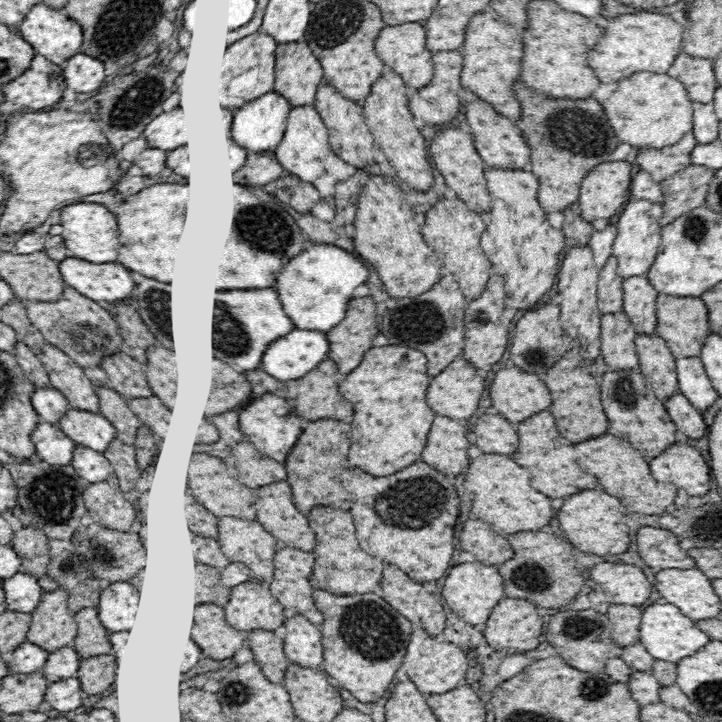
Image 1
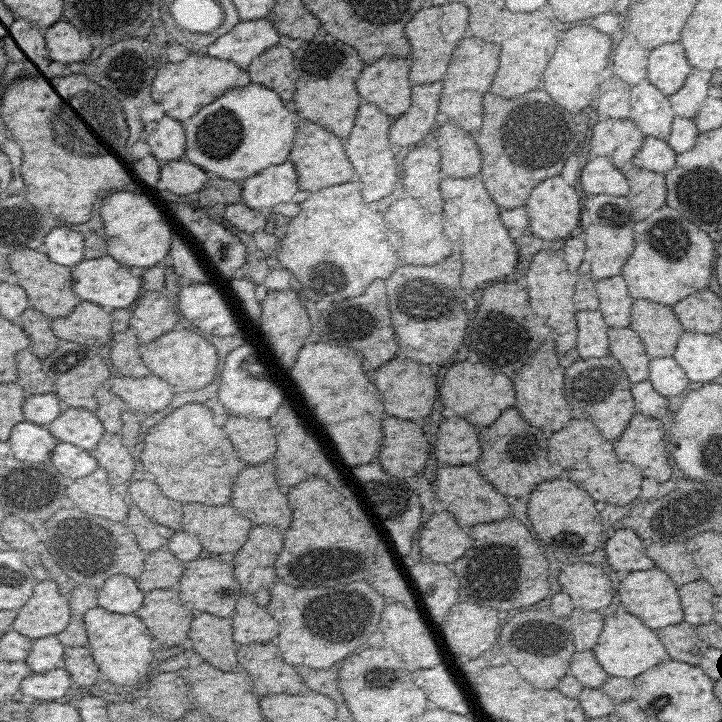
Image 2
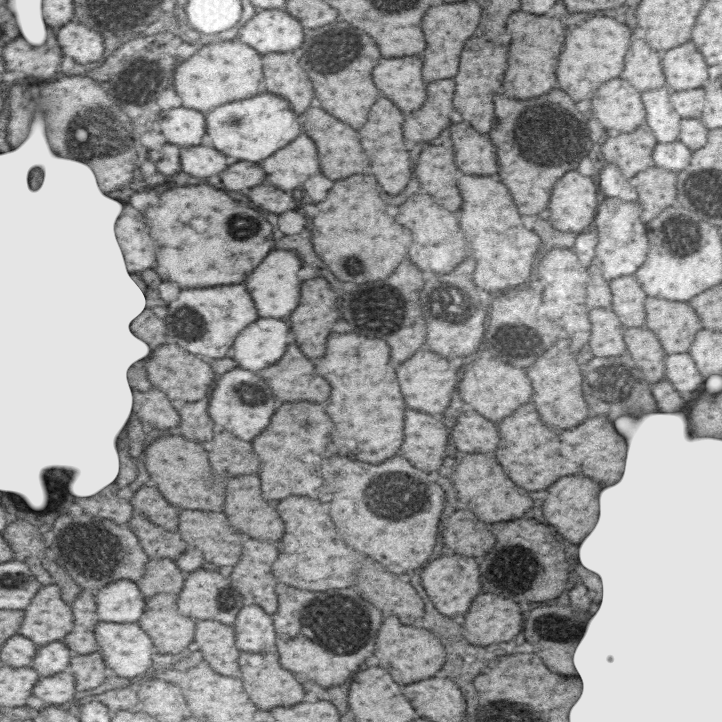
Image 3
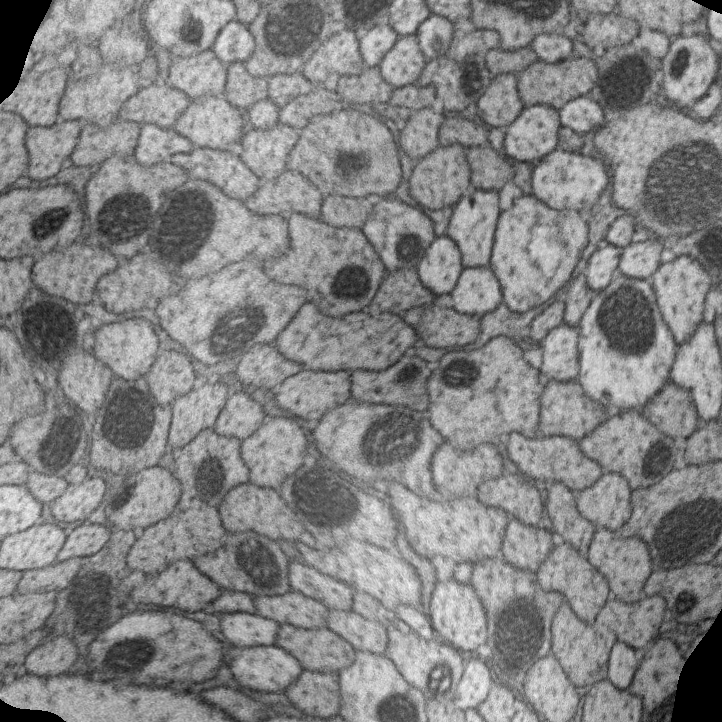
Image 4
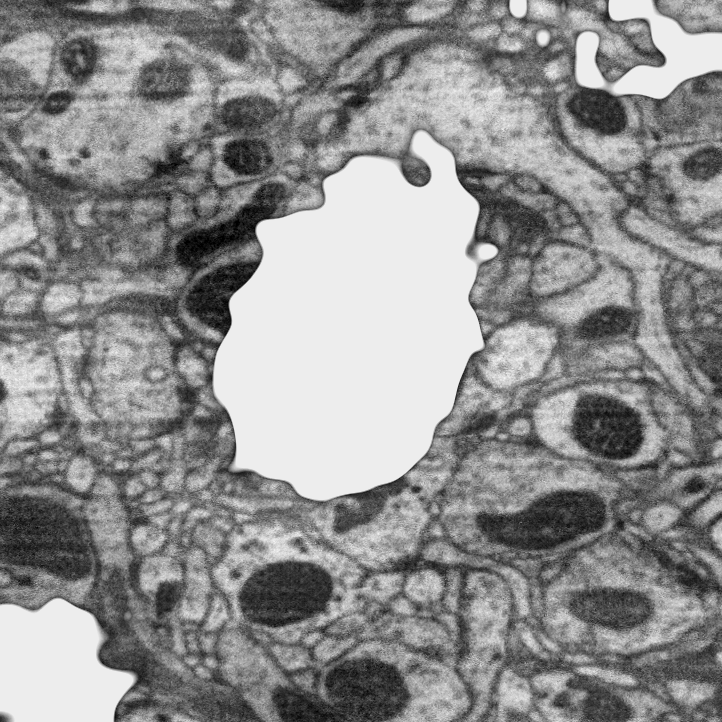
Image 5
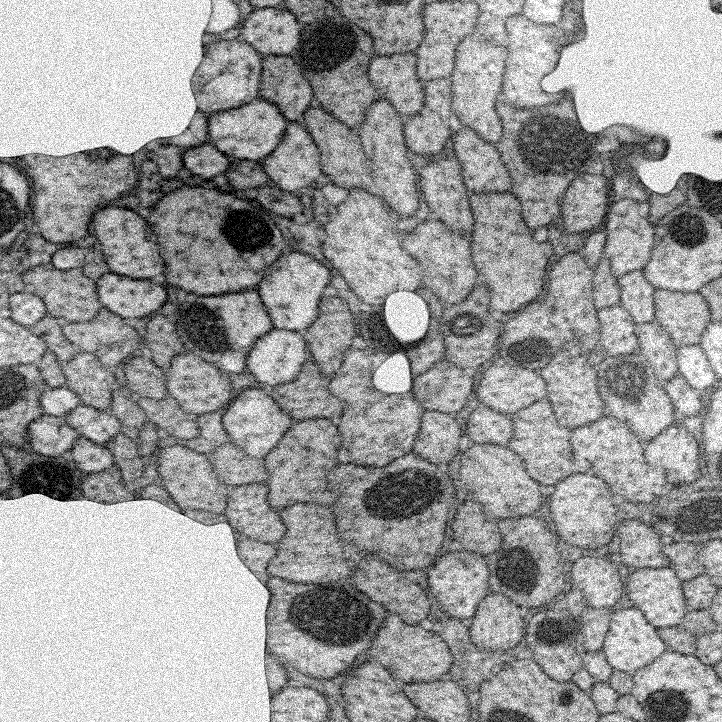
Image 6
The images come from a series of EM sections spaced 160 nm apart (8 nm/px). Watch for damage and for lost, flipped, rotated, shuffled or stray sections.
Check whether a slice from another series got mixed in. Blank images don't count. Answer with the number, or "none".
5

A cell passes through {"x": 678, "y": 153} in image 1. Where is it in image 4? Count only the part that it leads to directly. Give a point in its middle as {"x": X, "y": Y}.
{"x": 498, "y": 709}

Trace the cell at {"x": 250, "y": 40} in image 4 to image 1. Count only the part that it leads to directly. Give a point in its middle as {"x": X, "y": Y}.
{"x": 120, "y": 606}

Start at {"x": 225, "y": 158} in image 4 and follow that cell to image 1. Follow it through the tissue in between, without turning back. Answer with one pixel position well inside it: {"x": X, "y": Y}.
{"x": 291, "y": 587}

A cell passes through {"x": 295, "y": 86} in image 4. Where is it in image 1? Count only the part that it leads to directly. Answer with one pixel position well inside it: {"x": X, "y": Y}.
{"x": 208, "y": 552}

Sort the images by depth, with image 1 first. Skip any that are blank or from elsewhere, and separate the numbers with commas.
1, 6, 3, 2, 4

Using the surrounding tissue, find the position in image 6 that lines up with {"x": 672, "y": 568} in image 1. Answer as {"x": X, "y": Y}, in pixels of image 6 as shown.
{"x": 648, "y": 568}

